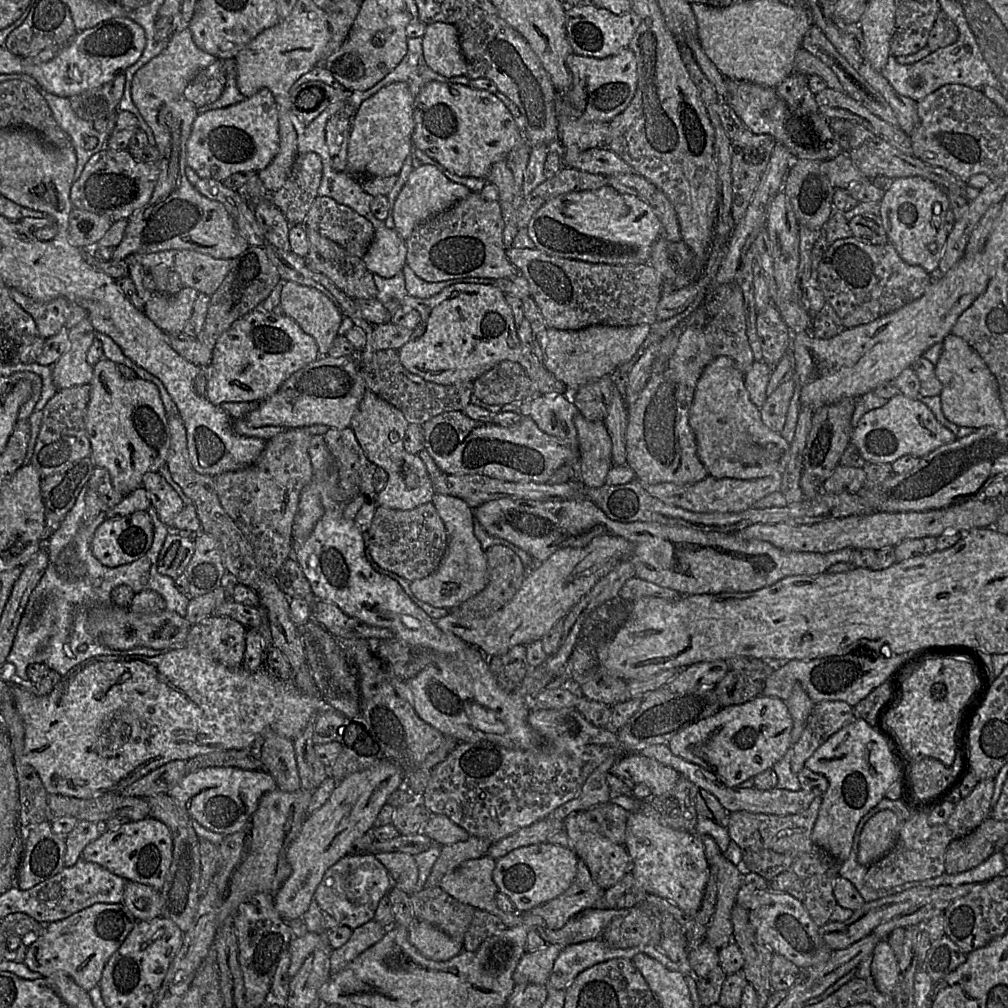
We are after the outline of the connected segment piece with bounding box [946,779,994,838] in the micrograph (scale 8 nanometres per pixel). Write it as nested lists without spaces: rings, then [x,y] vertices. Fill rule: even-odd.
[[[981,779],[973,791],[955,804],[952,815],[947,820],[947,827],[954,838],[963,837],[975,830],[983,821],[990,817],[992,810],[992,796],[994,791],[993,779]]]

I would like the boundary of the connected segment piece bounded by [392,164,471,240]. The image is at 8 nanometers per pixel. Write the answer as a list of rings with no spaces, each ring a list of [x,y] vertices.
[[[423,164],[410,173],[393,205],[394,229],[402,239],[407,240],[419,224],[449,209],[470,193],[468,187],[451,181],[435,166]]]

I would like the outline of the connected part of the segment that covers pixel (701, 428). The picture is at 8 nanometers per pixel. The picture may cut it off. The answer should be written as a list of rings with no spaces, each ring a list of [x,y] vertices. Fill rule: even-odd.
[[[719,356],[707,365],[696,385],[689,410],[689,423],[696,436],[699,459],[709,476],[714,478],[752,480],[781,475],[789,460],[789,443],[780,433],[772,431],[763,423],[760,408],[751,401],[743,375],[732,358]]]

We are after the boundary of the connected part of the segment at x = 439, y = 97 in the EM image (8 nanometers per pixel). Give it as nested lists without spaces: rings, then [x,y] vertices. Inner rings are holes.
[[[431,81],[415,97],[413,146],[461,177],[486,179],[492,165],[523,142],[505,104],[493,93],[468,85]]]

